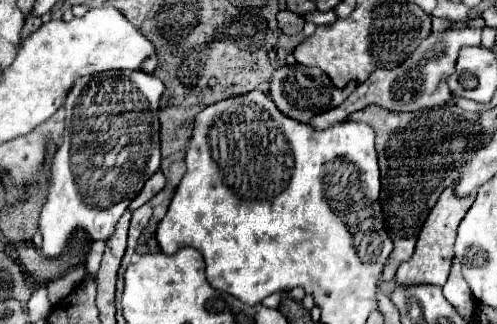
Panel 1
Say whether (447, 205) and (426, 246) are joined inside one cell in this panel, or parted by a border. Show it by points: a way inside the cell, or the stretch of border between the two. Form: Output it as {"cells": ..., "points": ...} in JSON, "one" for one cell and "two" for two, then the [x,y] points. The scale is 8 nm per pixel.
{"cells":"one","points":[[434,225]]}

